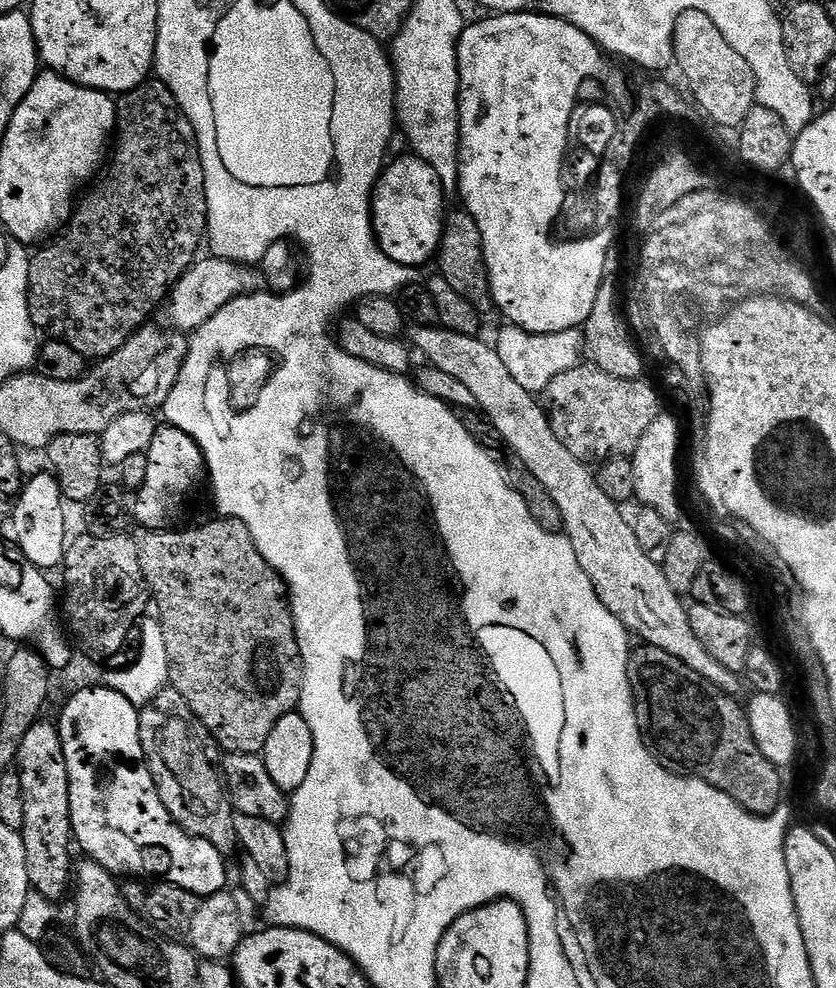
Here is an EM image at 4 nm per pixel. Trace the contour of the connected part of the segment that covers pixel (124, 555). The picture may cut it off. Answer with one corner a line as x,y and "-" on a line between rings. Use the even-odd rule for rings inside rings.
81,534
69,543
65,551
63,572
68,583
64,612
69,616
68,624
72,627
71,639
80,643
79,651
90,659
107,662
123,650
128,635
131,632
133,635
138,621
145,615
144,607
150,604
136,541
128,534

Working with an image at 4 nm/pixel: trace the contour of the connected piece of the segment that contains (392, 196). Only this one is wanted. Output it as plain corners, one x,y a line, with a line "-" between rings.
407,154
400,159
393,159
376,181
376,190
372,194
372,228
376,231
376,241
380,248
394,262
405,264
408,268
420,268
428,259
440,251
440,235
444,229
444,208
446,193
438,182
438,174
430,170
426,162
414,154

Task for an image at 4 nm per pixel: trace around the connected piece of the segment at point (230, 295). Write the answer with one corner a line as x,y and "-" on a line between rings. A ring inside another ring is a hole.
215,258
197,259
196,263
181,276
180,281
173,286
170,295
166,300
166,309
168,308
168,320
173,329
180,334
195,334
200,328
210,322
235,296
251,294
261,287
260,276
255,271
255,267
239,263
235,260
217,260

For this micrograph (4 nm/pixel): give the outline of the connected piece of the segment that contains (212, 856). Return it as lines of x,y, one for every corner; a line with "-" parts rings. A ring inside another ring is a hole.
84,688
71,695
58,719
58,727
70,778
72,835
79,851
81,848
87,859
98,861
107,872
120,878
147,878
173,884
201,898
225,891
227,884
224,883
228,880
225,857
210,846
210,842
191,836
173,824
172,816
158,794
156,780
144,759
138,708
112,688

